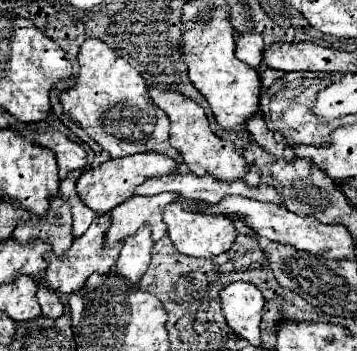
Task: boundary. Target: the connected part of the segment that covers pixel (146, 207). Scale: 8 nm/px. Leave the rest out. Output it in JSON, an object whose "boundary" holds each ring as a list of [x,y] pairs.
{"boundary":[[[164,192],[150,198],[132,196],[124,204],[116,206],[110,212],[110,226],[106,230],[104,246],[112,248],[116,242],[132,236],[140,226],[148,226],[152,230],[152,240],[158,242],[166,234],[166,224],[162,222],[162,210],[170,204],[176,194]]]}

